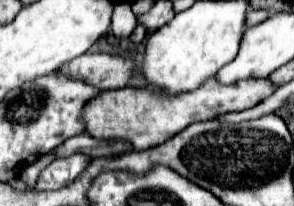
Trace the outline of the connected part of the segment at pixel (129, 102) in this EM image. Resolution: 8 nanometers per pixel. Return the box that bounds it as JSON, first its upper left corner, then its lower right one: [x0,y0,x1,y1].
[81,78,277,150]

